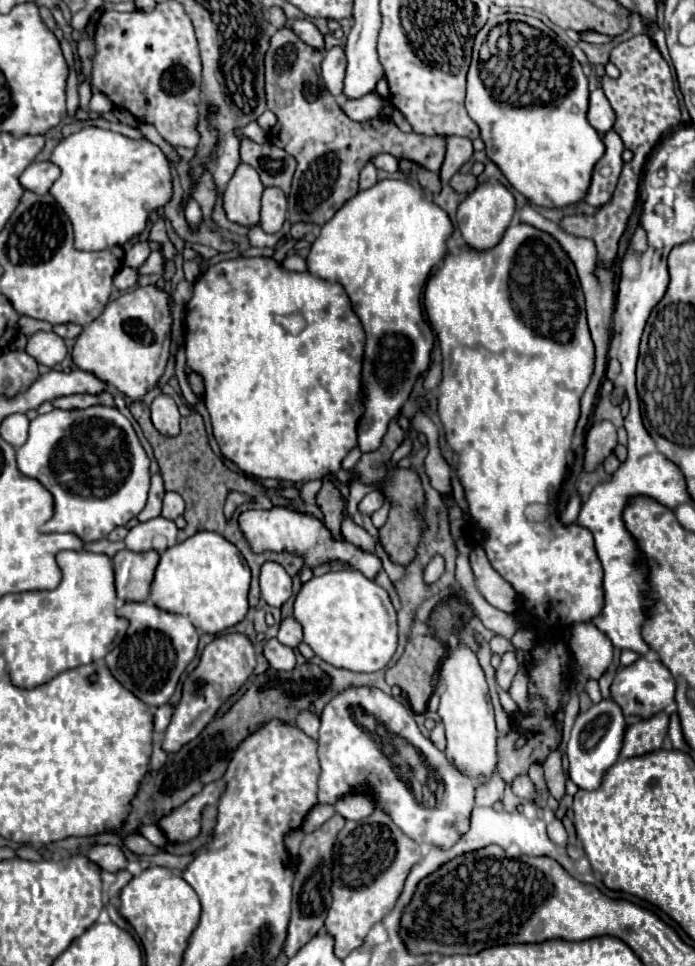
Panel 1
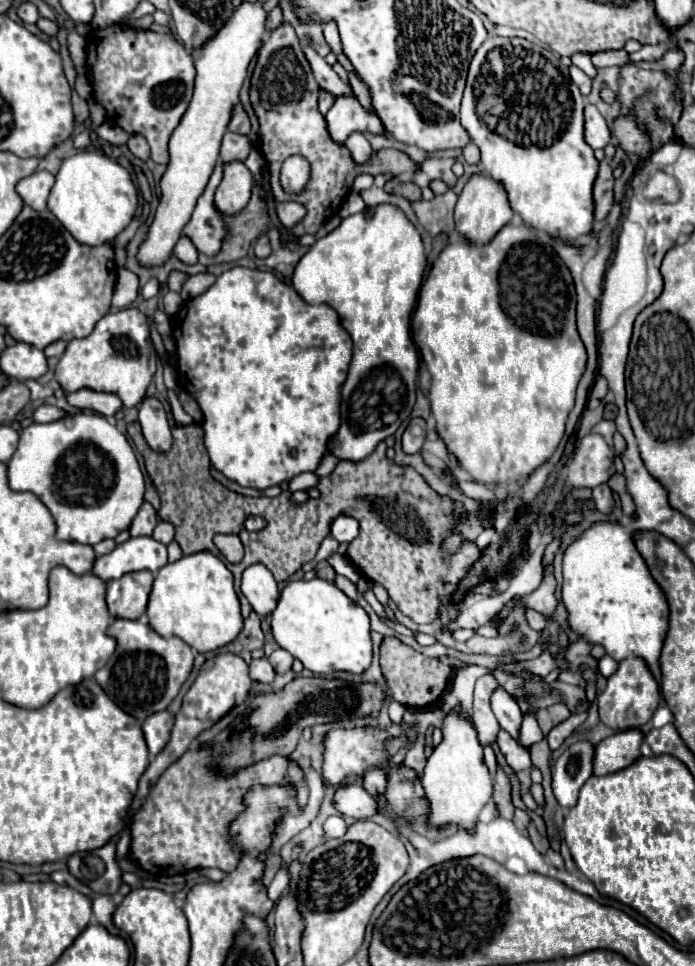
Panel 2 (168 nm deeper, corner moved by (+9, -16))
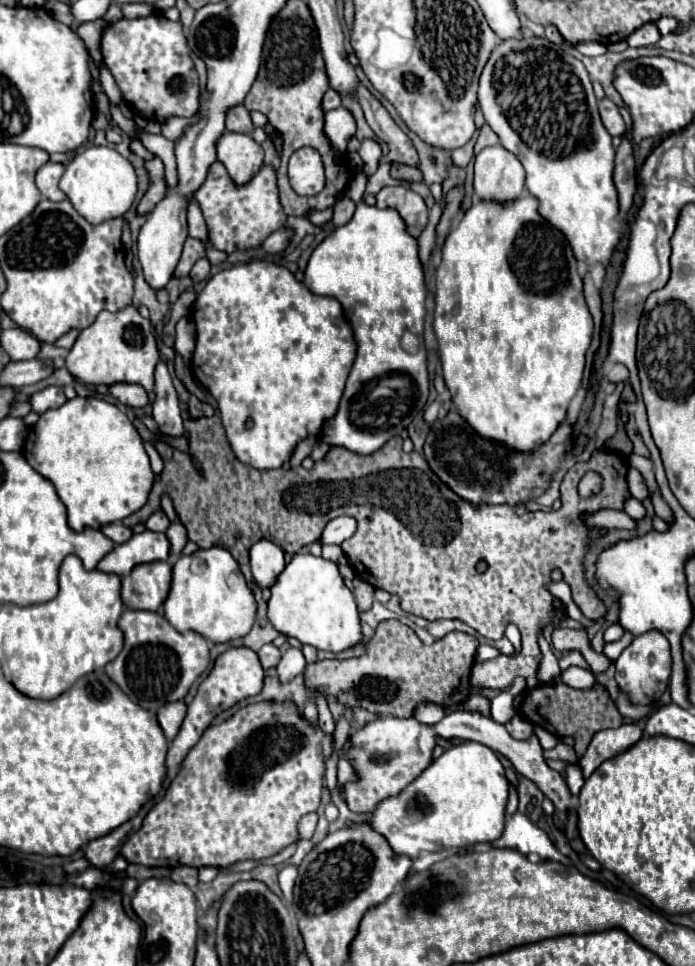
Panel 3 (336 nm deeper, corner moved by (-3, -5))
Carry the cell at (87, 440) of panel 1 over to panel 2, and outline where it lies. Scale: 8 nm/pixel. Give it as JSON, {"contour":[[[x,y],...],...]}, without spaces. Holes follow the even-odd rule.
{"contour":[[[67,414],[51,424],[31,424],[19,436],[19,446],[7,464],[9,488],[15,492],[31,492],[49,508],[55,518],[57,540],[95,546],[105,538],[115,538],[127,530],[143,504],[143,472],[127,438],[99,414]]]}

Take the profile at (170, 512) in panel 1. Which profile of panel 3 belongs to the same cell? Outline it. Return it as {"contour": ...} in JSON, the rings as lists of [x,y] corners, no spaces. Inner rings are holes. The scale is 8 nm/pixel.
{"contour":[[[173,521],[171,523],[171,527],[165,531],[165,535],[167,535],[167,539],[169,539],[169,545],[171,545],[171,555],[173,557],[179,557],[181,555],[181,551],[183,551],[183,547],[187,545],[187,531],[185,531],[185,527],[179,523],[179,521]]]}

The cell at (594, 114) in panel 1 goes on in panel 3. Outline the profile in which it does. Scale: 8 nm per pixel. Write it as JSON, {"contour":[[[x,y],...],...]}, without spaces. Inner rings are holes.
{"contour":[[[607,97],[599,101],[599,113],[603,119],[603,125],[607,127],[607,131],[615,137],[615,135],[625,135],[625,121],[617,109],[615,103],[611,103]]]}

